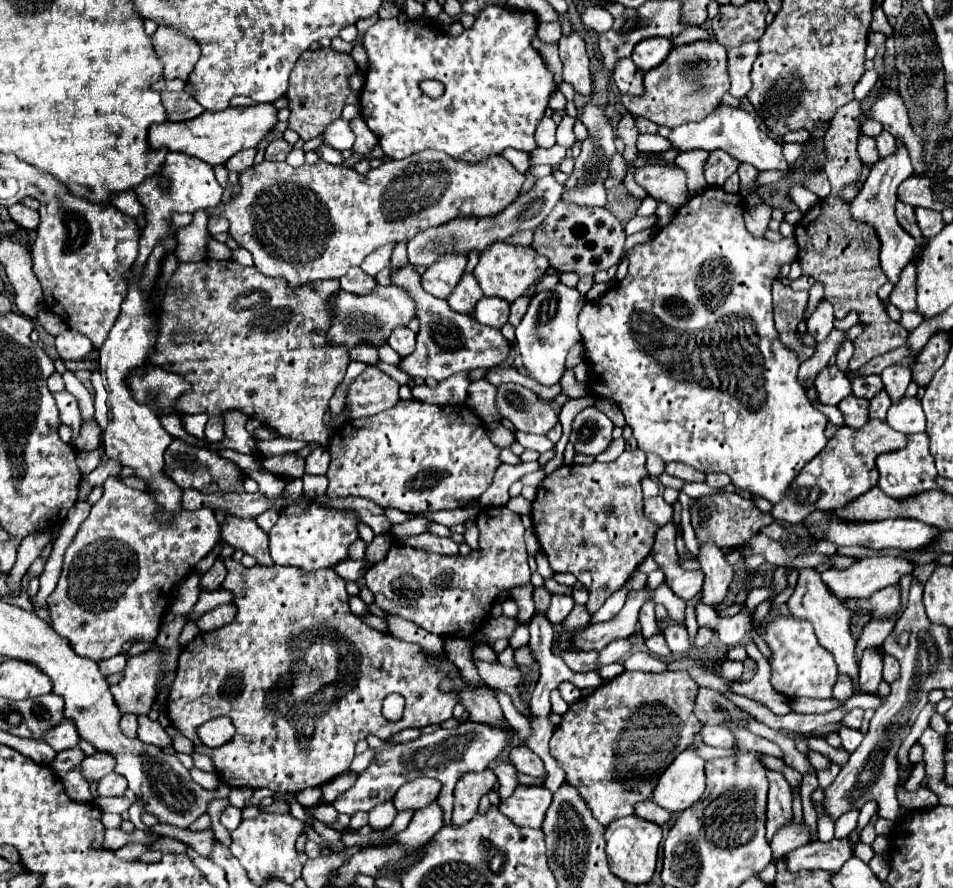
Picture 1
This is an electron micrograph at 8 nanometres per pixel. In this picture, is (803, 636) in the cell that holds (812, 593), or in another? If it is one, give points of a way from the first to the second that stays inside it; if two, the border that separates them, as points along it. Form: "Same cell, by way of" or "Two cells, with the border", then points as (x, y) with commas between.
Two cells, with the border (787, 614), (791, 614), (795, 619), (811, 623), (819, 645), (830, 651), (830, 654), (833, 654), (839, 674)

